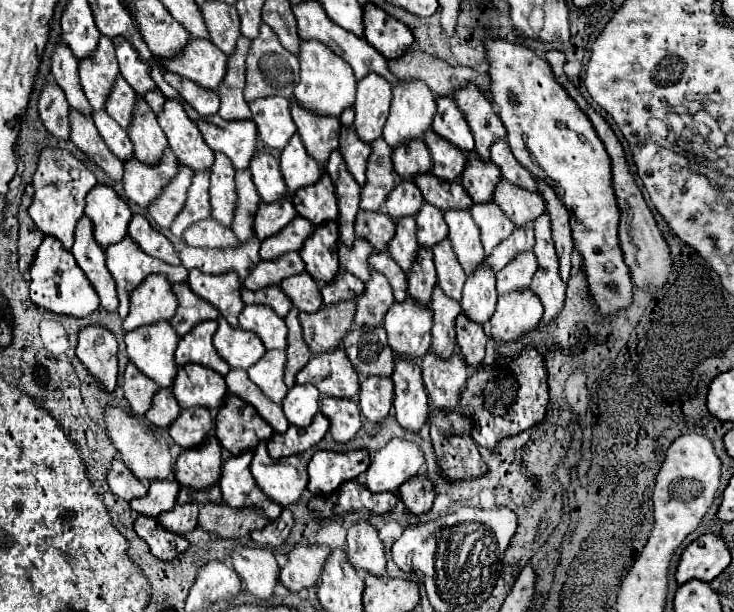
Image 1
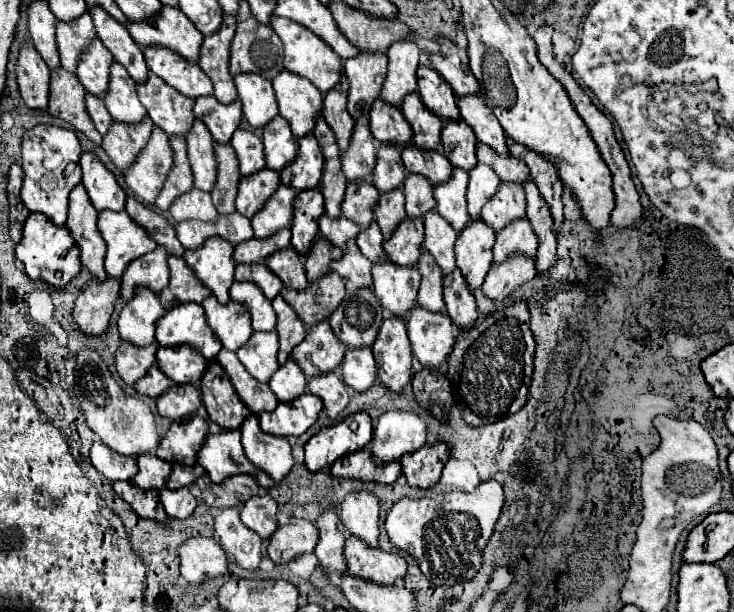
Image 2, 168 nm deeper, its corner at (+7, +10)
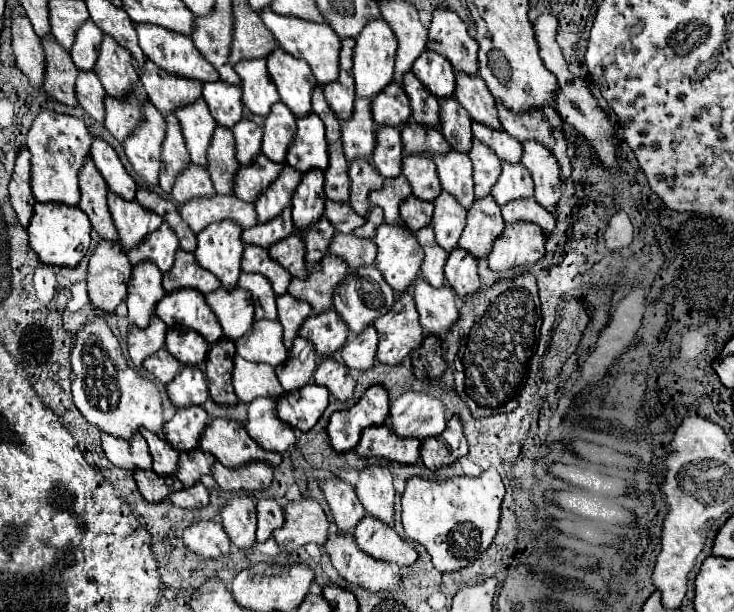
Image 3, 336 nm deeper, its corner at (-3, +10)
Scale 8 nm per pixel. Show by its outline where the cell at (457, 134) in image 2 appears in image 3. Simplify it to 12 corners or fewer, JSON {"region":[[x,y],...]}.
{"region":[[452,96],[440,102],[440,130],[458,152],[472,144],[470,114]]}

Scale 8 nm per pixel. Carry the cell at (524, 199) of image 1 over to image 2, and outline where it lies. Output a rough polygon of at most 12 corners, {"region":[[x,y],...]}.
{"region":[[478,142],[478,162],[488,164],[502,182],[526,184],[528,166],[498,156]]}

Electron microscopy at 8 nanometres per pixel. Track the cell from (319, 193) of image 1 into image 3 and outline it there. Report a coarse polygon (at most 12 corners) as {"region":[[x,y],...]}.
{"region":[[296,118],[286,162],[298,172],[326,170],[324,124]]}

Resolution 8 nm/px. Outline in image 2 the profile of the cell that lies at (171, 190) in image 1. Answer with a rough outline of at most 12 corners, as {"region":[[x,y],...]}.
{"region":[[154,128],[124,178],[152,206],[170,170],[168,136]]}

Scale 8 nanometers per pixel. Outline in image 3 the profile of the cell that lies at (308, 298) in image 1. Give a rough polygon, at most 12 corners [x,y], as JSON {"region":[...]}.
{"region":[[300,234],[270,246],[270,256],[292,276],[304,278],[304,242]]}

